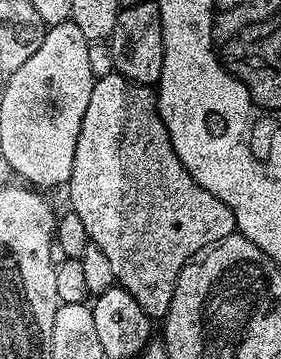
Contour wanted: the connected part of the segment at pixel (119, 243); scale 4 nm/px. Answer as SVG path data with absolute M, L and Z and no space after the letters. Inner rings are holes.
M118 73L100 75L95 80L89 106L85 109L85 121L81 121L77 153L73 153L73 169L65 184L66 191L71 198L70 210L81 217L85 233L89 233L91 242L105 253L105 261L113 265L116 284L133 293L137 305L145 309L152 321L162 320L167 314L183 266L217 241L236 234L233 209L229 209L221 197L213 197L209 189L201 189L201 185L189 177L189 169L181 165L159 115L156 92Z

